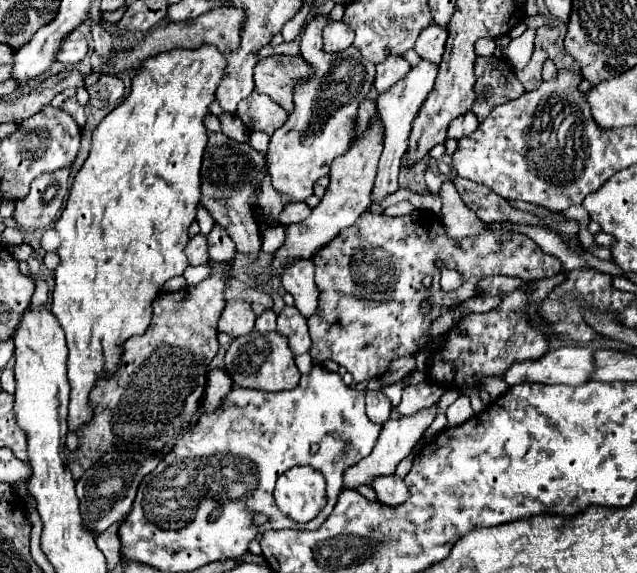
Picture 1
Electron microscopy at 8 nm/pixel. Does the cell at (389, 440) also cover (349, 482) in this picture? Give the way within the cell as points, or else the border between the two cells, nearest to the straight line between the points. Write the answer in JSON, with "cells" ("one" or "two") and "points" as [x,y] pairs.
{"cells":"one","points":[[373,464]]}

